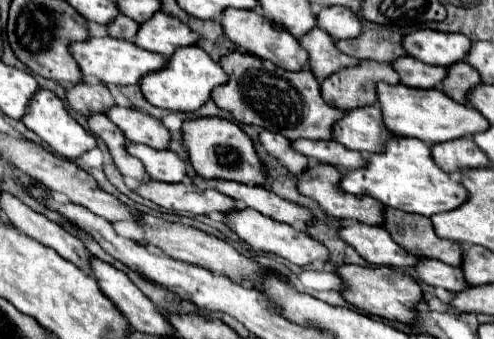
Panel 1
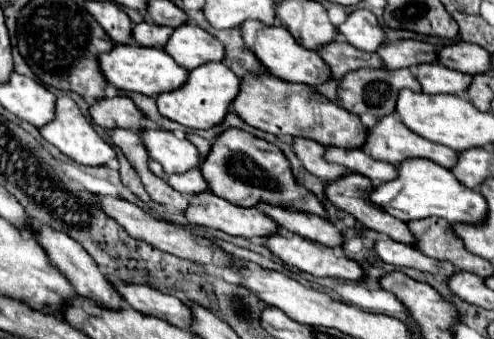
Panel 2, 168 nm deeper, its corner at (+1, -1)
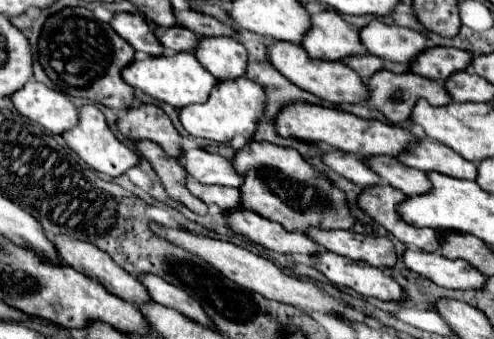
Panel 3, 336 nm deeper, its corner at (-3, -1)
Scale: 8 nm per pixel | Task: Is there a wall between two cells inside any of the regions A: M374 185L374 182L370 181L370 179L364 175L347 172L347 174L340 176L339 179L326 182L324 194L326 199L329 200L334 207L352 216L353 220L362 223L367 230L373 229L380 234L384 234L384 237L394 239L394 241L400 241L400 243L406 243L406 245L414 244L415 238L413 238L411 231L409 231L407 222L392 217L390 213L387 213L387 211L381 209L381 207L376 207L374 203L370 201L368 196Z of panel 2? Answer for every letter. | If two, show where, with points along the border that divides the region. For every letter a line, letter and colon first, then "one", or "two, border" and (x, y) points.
A: one

